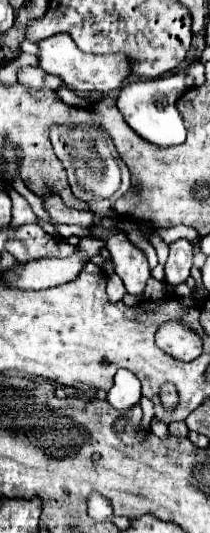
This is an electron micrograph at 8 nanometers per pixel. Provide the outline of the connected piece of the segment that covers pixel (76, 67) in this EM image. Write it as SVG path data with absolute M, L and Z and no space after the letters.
M65 33L53 35L49 39L43 39L39 43L39 67L51 75L59 75L67 87L71 87L73 91L81 91L81 93L109 93L113 89L119 89L123 85L123 81L131 75L131 65L129 65L129 57L121 55L121 53L113 53L113 55L89 55L79 51L79 47L73 43L73 39Z

